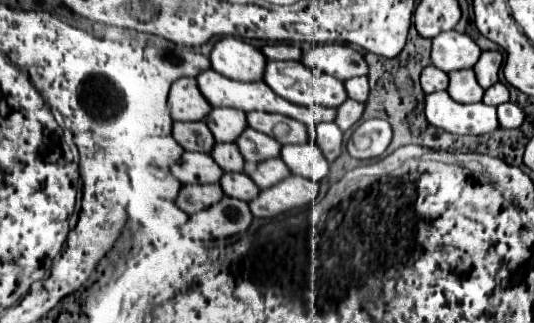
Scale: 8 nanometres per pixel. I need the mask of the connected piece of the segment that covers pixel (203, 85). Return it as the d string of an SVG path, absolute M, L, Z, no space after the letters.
M207 69L197 75L197 85L211 107L235 107L241 111L267 111L267 85L263 81L233 81Z

